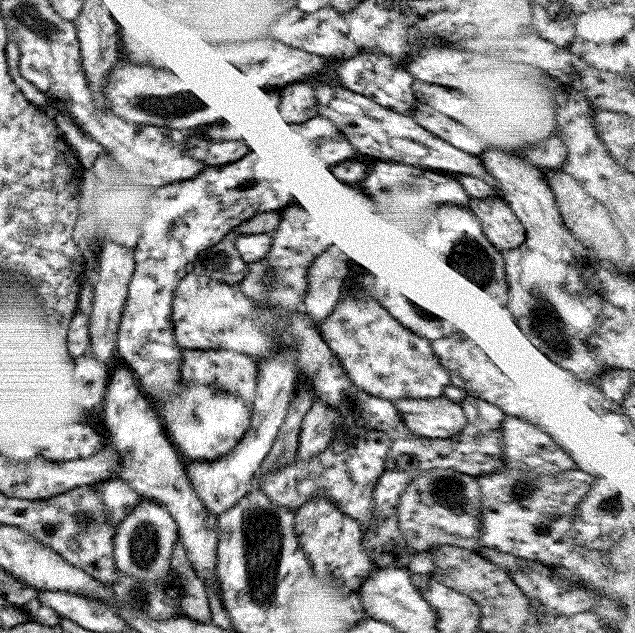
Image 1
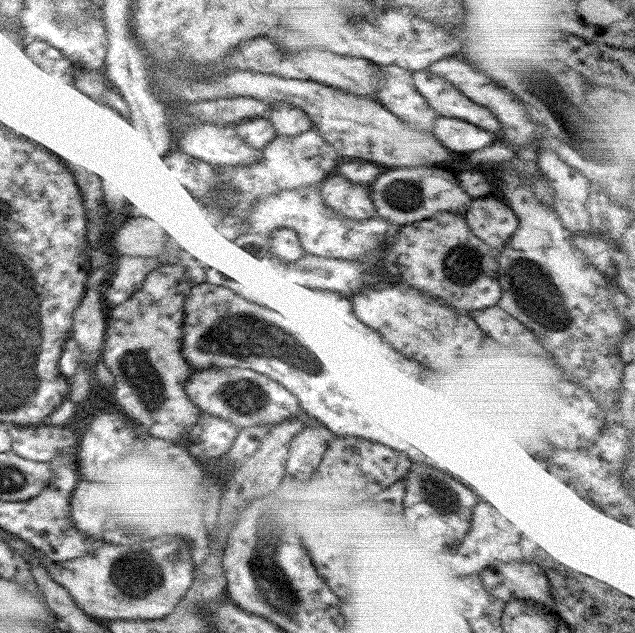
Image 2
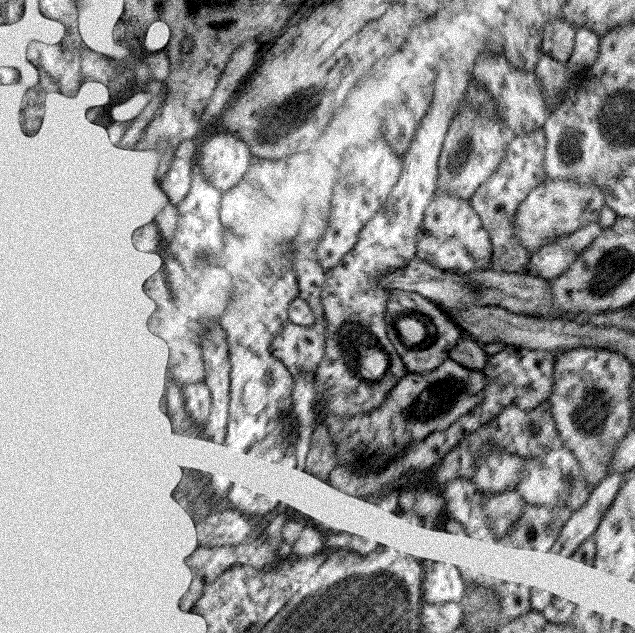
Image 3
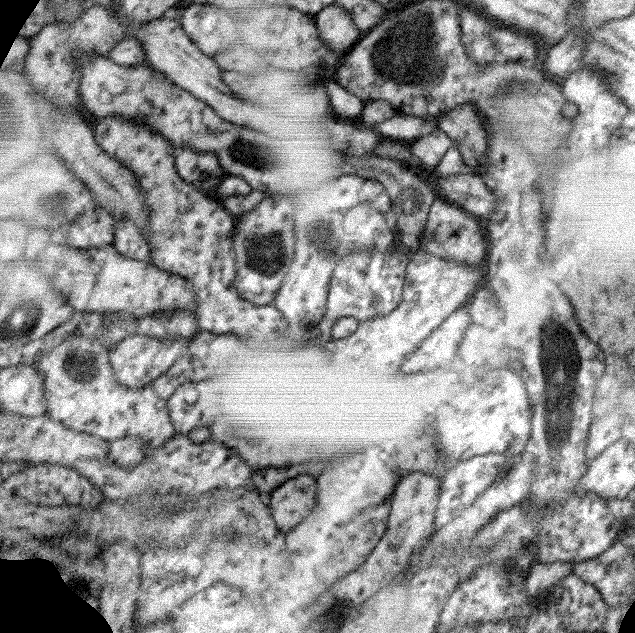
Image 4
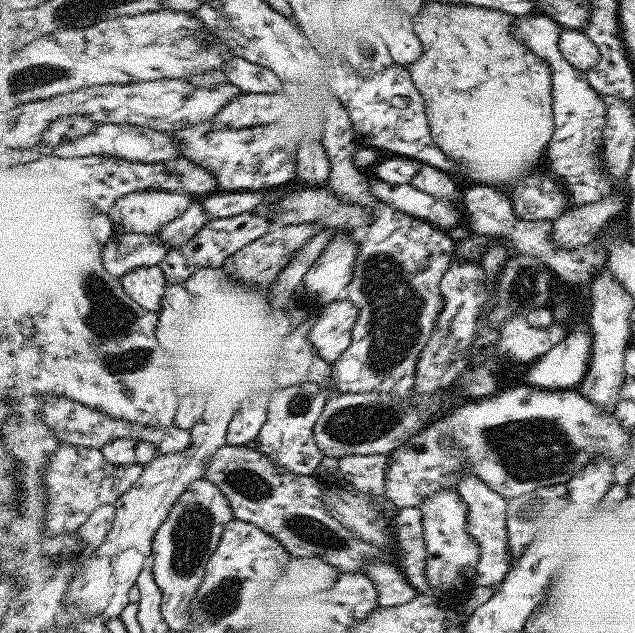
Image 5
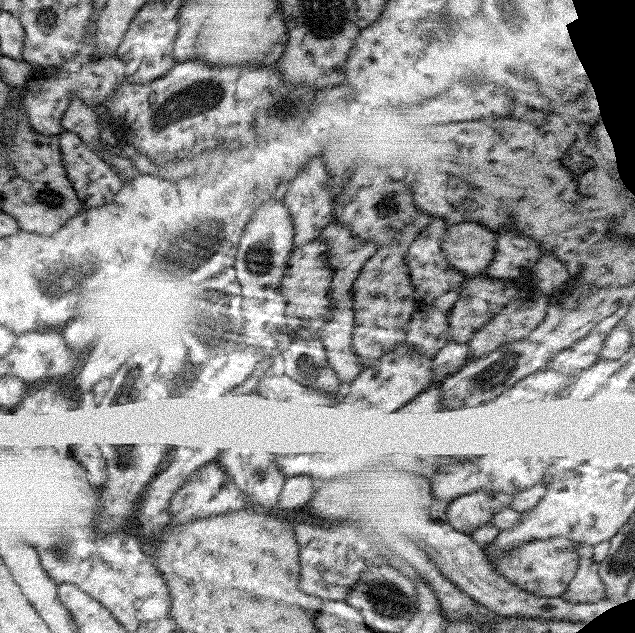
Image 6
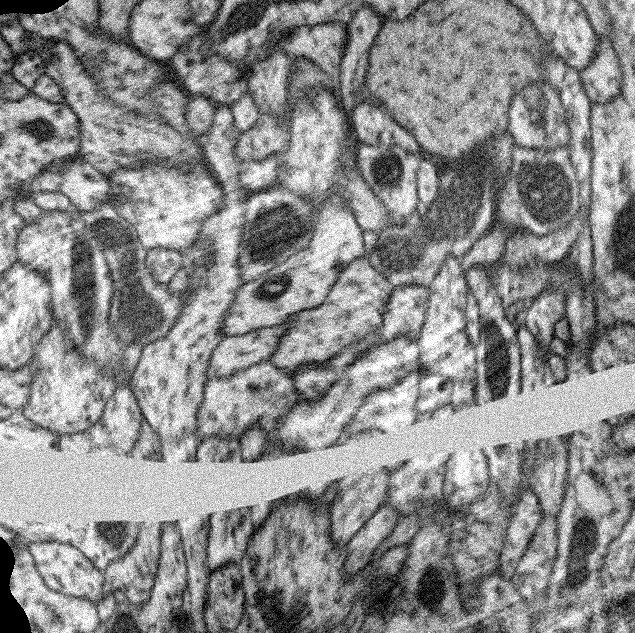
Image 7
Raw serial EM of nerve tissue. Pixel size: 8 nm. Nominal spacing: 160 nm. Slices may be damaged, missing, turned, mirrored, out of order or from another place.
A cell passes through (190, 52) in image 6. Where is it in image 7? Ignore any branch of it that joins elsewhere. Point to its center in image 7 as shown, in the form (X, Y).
(10, 391)

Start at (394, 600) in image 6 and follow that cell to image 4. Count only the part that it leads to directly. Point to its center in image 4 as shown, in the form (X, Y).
(606, 395)

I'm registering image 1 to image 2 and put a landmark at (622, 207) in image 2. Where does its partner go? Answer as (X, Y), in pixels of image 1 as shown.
(631, 232)

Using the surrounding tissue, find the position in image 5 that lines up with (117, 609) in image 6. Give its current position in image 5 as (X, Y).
(600, 163)

